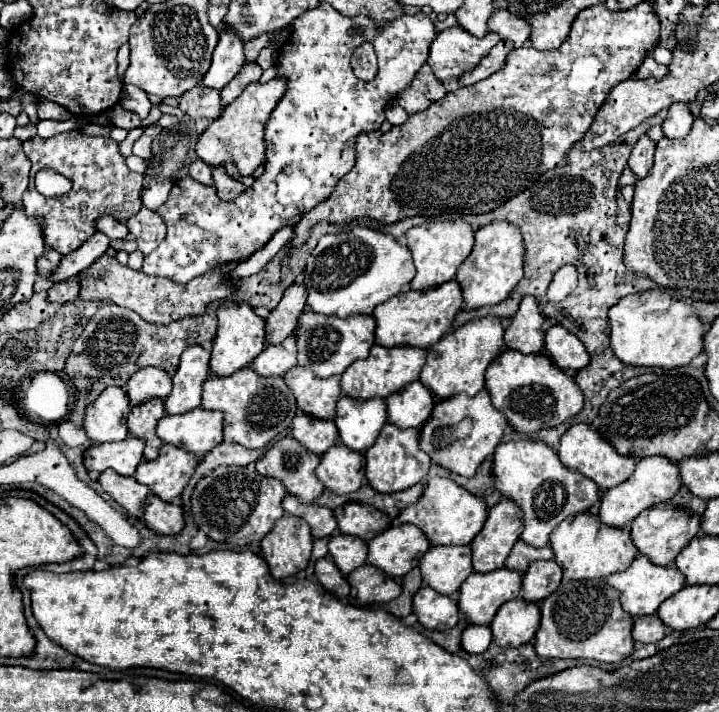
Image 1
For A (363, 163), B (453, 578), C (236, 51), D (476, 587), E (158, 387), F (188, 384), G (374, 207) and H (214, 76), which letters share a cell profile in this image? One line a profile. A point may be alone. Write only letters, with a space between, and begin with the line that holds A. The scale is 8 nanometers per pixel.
A G
B
C H
D
E
F

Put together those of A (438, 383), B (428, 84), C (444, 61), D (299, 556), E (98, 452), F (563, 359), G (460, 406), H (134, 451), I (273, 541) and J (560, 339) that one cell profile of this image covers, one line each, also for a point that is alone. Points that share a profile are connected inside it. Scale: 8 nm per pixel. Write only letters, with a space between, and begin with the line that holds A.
A
B
C
D I
E H
F J
G

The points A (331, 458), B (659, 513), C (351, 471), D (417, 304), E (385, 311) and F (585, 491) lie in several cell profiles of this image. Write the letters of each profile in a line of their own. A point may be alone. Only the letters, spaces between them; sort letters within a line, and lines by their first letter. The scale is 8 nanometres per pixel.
A C
B
D E
F

